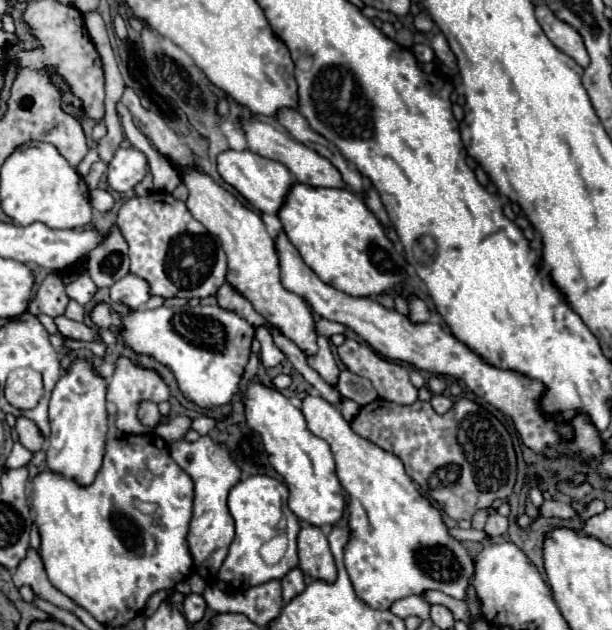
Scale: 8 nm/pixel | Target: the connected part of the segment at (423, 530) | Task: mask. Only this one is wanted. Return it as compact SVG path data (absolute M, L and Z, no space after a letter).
M306 396L302 400L302 414L308 422L308 430L330 444L336 460L336 474L342 488L350 496L348 526L352 530L352 538L344 550L344 564L356 596L366 606L376 610L388 610L392 602L410 594L422 594L426 590L440 590L456 600L468 600L468 586L474 574L472 556L456 538L448 534L448 526L442 520L440 510L436 510L430 500L418 492L414 480L406 474L400 458L358 436L342 418L340 410L320 396Z

